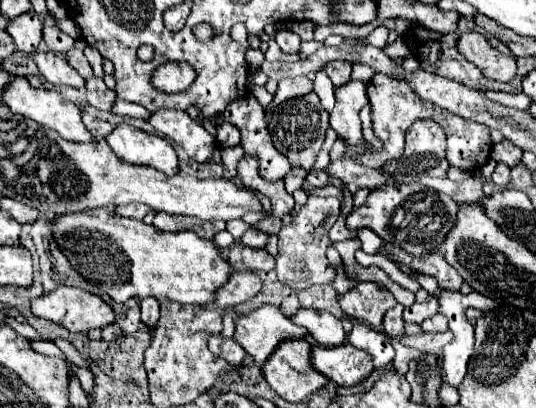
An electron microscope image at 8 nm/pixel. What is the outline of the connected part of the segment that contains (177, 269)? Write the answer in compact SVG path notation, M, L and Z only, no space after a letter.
M105 208L59 216L53 220L53 232L57 244L61 244L61 250L65 252L73 268L83 274L91 284L107 292L115 302L153 296L157 300L175 300L179 304L205 306L215 300L217 290L229 280L231 274L231 264L221 256L221 248L213 240L199 238L191 230L163 232L151 224L109 214Z

